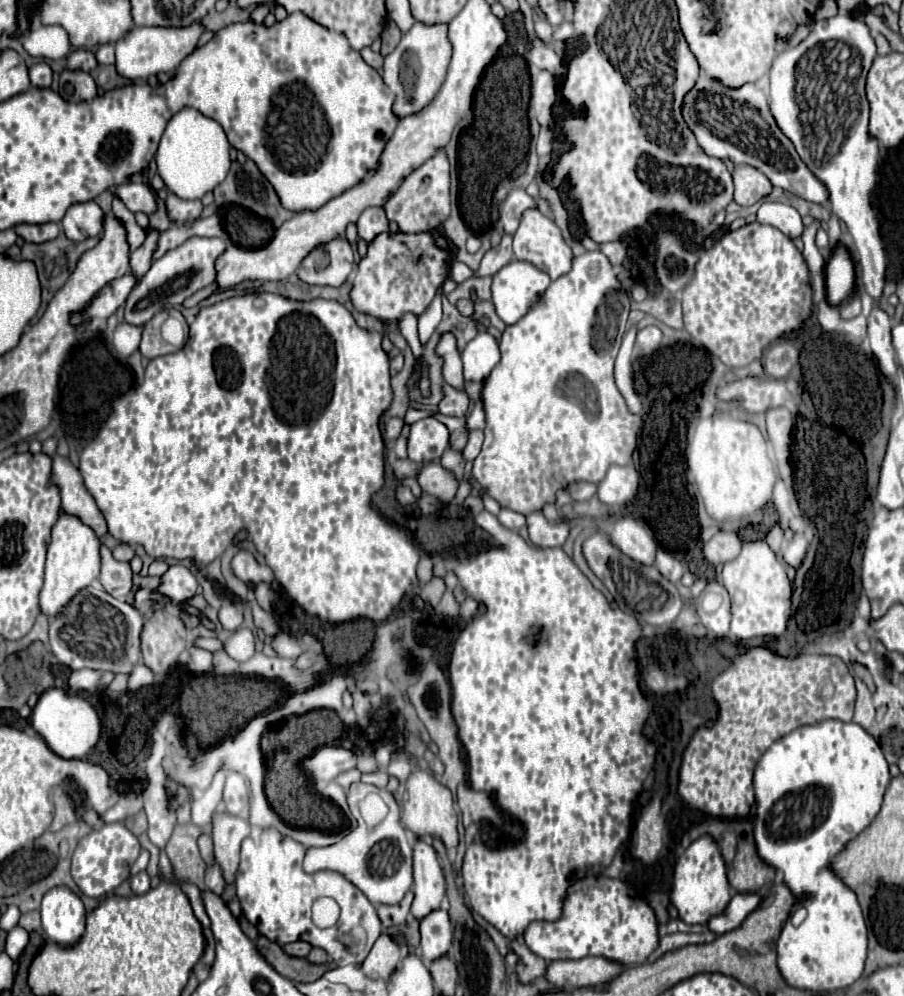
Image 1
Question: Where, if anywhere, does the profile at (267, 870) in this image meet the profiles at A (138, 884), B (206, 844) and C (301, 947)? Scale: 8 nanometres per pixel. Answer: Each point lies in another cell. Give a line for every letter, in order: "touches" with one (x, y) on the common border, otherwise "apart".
A: apart
B: apart
C: touches (298, 940)

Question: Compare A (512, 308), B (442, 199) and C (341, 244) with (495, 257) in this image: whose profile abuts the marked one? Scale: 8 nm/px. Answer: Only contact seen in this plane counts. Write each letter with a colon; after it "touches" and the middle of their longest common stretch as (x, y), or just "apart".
A: touches (503, 266)
B: apart
C: apart

